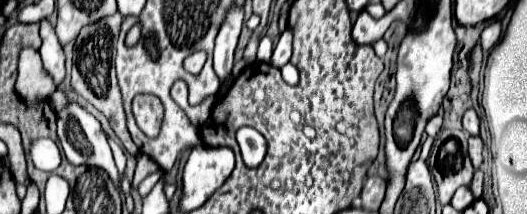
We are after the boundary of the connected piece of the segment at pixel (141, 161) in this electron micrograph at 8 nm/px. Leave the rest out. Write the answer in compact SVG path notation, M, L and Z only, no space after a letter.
M139 153L136 159L136 169L131 183L132 188L137 188L141 181L143 181L149 174L152 174L159 169L157 163L143 153Z

